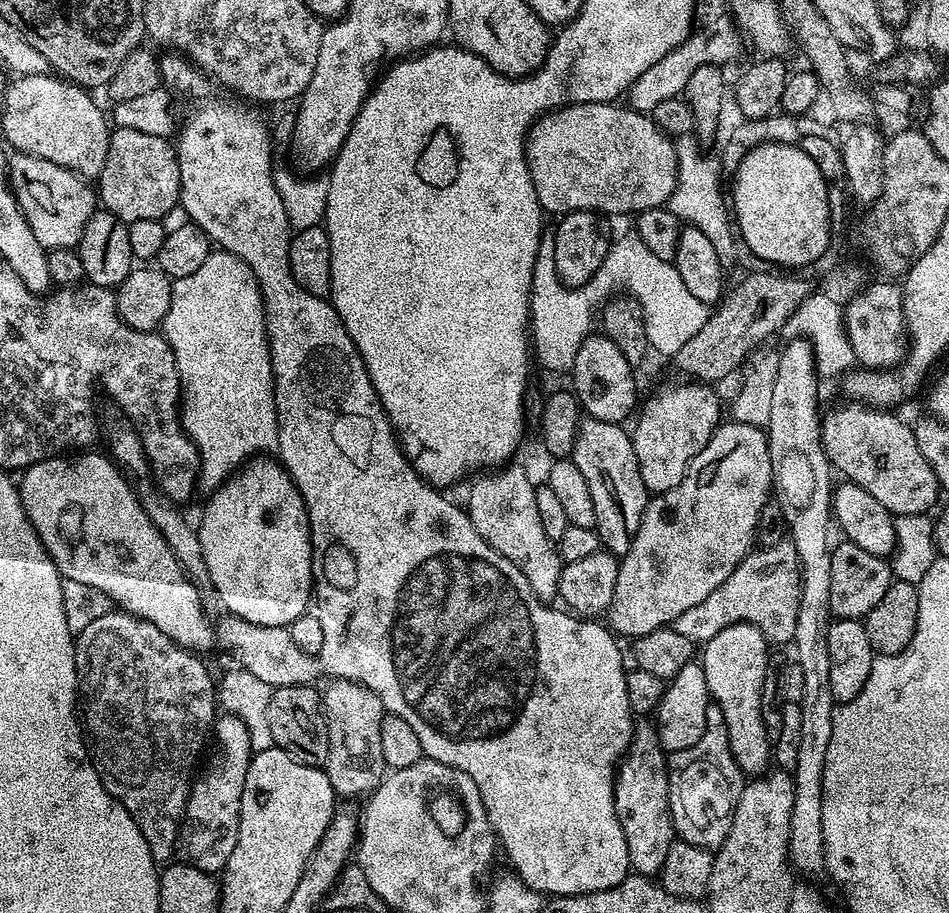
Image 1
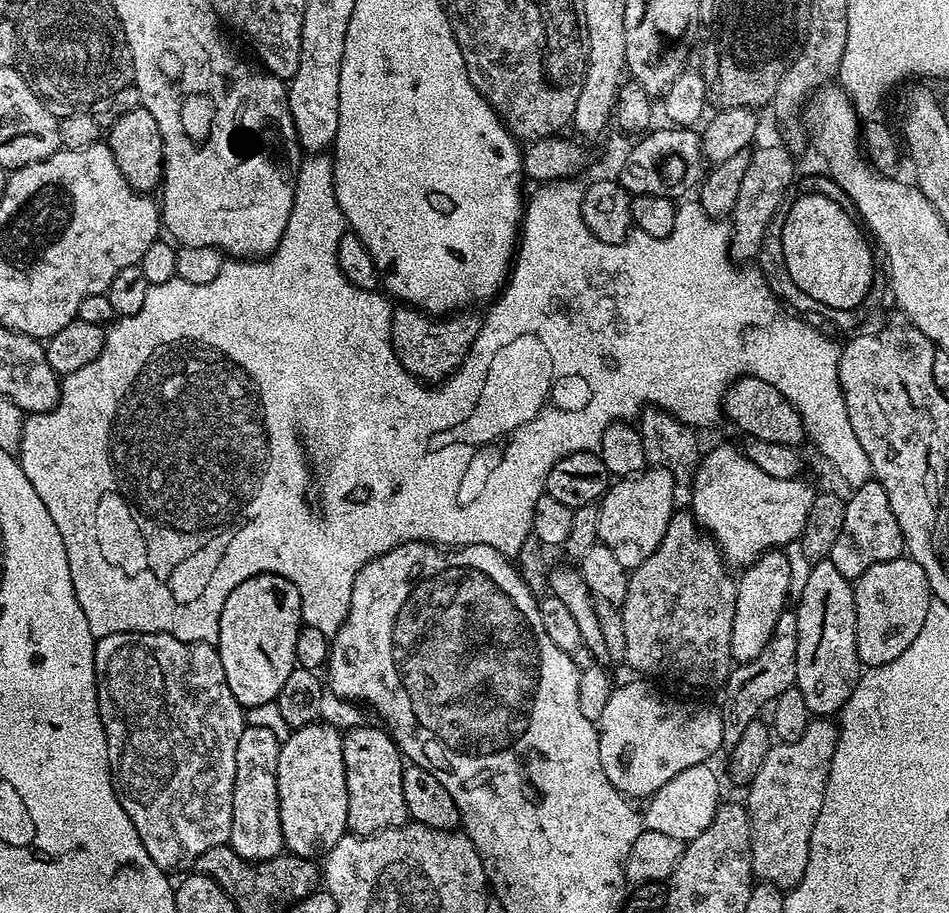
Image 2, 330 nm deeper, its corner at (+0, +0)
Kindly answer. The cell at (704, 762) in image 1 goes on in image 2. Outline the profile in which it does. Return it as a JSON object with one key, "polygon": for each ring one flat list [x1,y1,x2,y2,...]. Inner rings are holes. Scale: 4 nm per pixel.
{"polygon":[[786,610,778,618,778,626,774,626,774,634,770,638,770,642,766,642,766,650,762,650,762,654,758,654,758,658,733,667,727,684,723,685,724,729,722,730,722,738,725,749,730,750,734,747,738,738,742,738,742,730,746,730,746,726,750,726,750,722,757,719,762,702,769,701,770,698,778,699,786,689,795,685,797,654,798,618,795,611]]}

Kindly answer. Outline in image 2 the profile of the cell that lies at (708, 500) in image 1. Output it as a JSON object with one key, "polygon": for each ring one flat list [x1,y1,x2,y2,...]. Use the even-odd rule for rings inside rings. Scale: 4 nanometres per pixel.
{"polygon":[[720,444,701,455,690,487,692,516,716,541,725,561,732,566,737,564,740,570,764,552,799,541,806,514,810,514,810,502,814,502,817,493,804,478,783,480,766,474,762,466,754,466,747,454,732,444]]}

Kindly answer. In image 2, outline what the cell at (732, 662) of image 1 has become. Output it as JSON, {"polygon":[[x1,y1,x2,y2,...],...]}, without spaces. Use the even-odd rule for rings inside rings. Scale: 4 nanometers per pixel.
{"polygon":[[783,550,764,552,739,573,734,602,734,630,730,630,730,650,737,665,758,658,778,626,778,618,789,607,790,562]]}

